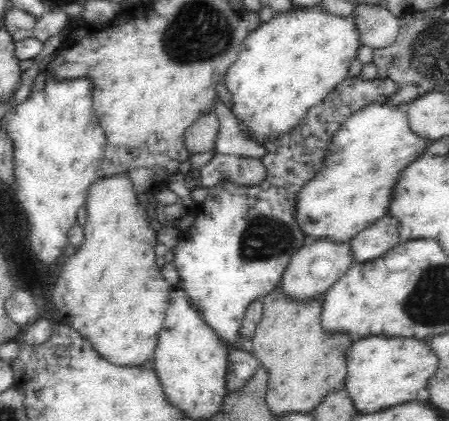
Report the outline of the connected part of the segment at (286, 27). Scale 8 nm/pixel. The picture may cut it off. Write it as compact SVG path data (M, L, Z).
M296 8L293 12L276 13L270 22L261 24L242 42L239 56L227 70L222 81L228 89L228 106L234 114L238 136L266 147L289 136L304 120L309 111L323 102L346 76L348 63L356 56L357 34L353 26L341 16L333 16L322 10Z

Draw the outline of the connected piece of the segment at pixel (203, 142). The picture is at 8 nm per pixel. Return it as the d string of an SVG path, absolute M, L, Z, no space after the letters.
M213 108L198 114L185 132L186 147L191 154L214 151L216 135L220 132L220 120Z

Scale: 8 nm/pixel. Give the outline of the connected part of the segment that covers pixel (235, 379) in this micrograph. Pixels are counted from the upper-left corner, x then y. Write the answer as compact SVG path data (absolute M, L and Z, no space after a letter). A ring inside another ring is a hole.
M230 347L226 354L227 387L229 392L242 388L259 368L259 360L248 350Z

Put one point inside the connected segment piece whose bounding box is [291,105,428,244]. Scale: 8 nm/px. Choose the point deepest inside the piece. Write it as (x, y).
(349, 192)

